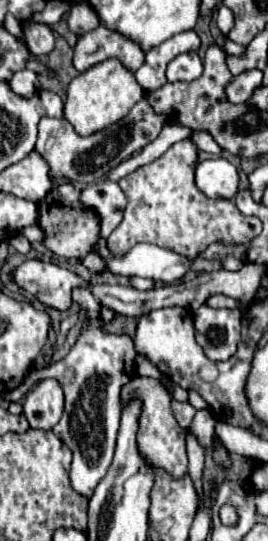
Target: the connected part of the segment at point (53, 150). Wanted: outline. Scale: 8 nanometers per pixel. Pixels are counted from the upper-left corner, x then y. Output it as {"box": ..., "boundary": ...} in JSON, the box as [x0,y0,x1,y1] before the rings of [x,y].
{"box":[35,98,169,184],"boundary":[[[147,98],[137,102],[121,122],[107,126],[105,130],[91,134],[91,136],[79,136],[73,130],[73,126],[69,126],[69,122],[65,122],[65,118],[59,118],[59,120],[43,118],[39,122],[39,140],[35,144],[35,150],[49,162],[51,176],[55,180],[65,176],[71,182],[95,184],[99,180],[105,180],[107,174],[115,166],[119,166],[121,162],[131,158],[131,154],[141,152],[149,142],[153,142],[167,122],[169,122],[169,116],[157,114],[149,106]]]}

